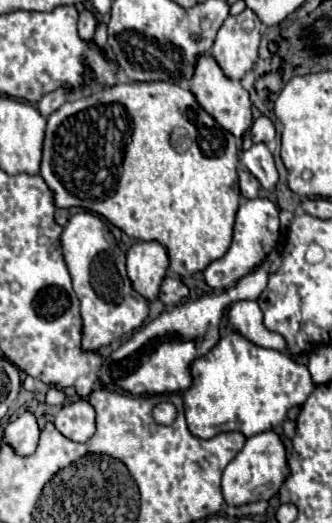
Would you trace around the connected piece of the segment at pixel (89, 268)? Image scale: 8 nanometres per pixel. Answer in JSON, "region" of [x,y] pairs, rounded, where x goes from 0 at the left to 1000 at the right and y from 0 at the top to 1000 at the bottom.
{"region":[[[235,405],[193,432],[181,463],[205,520],[217,528],[223,558],[241,574],[247,665],[259,673],[295,669],[422,627],[446,608],[446,574],[398,554],[398,539],[380,524],[380,489],[355,474],[319,424],[295,409]]]}

